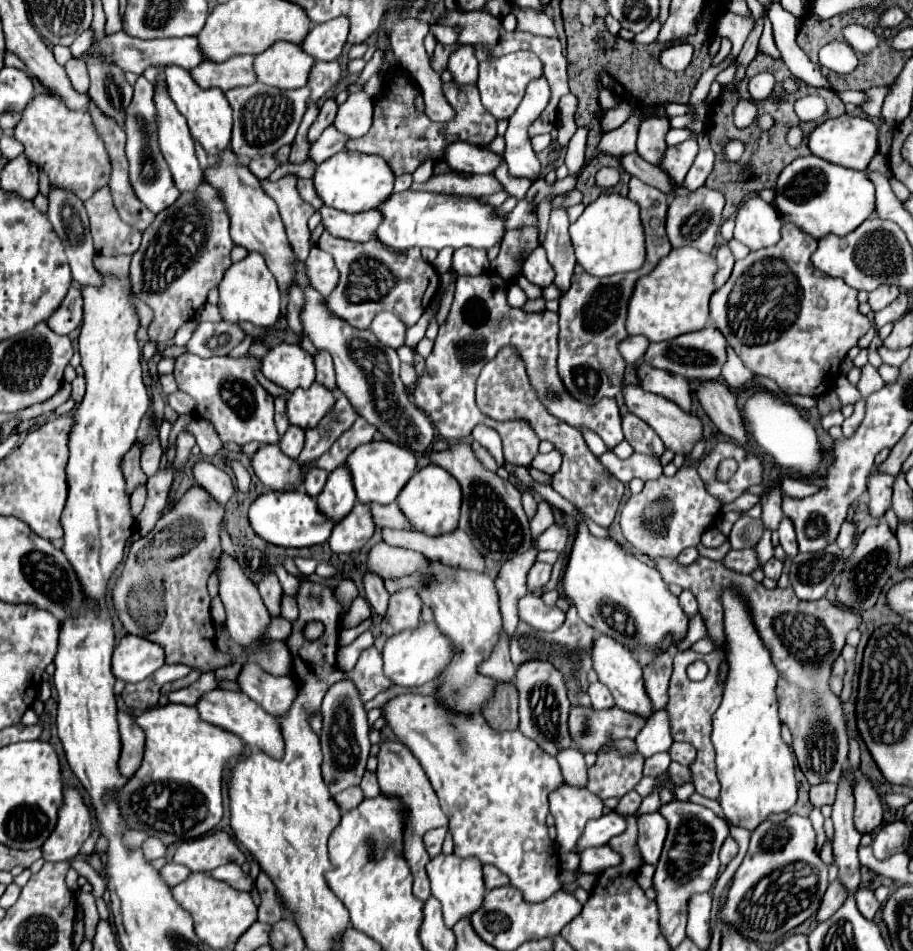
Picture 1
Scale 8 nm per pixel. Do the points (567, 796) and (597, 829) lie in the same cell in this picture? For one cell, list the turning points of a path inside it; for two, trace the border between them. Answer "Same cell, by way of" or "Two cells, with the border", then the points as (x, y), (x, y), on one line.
Two cells, with the border (578, 851), (579, 837), (582, 837), (583, 829), (585, 829), (586, 824), (590, 820), (595, 820), (599, 817), (602, 817), (603, 814)

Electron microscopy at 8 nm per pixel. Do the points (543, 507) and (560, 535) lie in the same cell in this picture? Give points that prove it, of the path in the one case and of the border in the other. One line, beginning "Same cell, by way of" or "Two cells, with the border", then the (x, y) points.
Two cells, with the border (534, 541), (538, 538), (538, 536), (540, 536), (548, 528), (550, 528), (550, 526), (553, 526), (555, 524)

